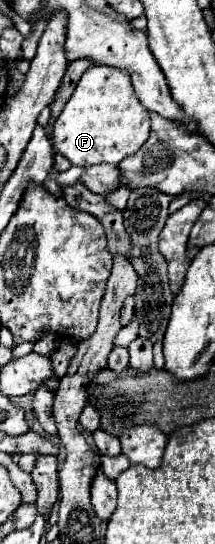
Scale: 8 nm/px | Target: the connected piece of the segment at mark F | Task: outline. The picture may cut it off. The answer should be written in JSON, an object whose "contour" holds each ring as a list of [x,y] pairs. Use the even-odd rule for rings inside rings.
{"contour":[[[93,65],[81,77],[73,97],[59,115],[53,131],[53,149],[65,155],[71,165],[89,167],[97,163],[119,165],[125,157],[135,155],[149,139],[149,111],[135,97],[129,75],[121,69]]]}

